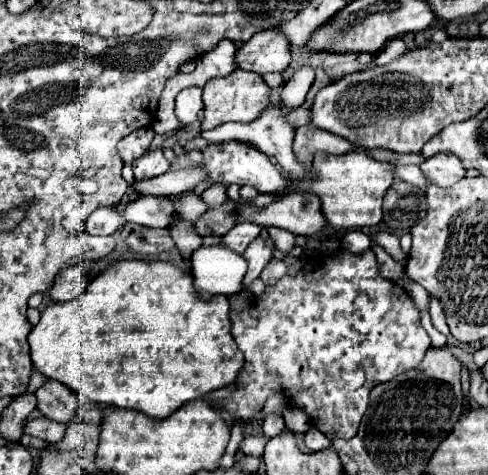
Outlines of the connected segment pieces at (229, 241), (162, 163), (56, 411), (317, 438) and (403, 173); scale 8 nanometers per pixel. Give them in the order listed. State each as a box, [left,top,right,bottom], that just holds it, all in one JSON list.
[[223,224,261,252],[133,150,171,180],[35,380,79,424],[303,428,331,452],[397,164,429,188]]

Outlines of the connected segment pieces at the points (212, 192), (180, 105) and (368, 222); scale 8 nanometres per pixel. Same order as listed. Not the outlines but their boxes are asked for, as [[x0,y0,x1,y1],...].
[[201,184,227,208],[175,88,203,126],[289,150,395,228]]

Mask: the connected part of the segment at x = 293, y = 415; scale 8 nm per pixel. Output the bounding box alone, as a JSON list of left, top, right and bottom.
[283,406,311,434]

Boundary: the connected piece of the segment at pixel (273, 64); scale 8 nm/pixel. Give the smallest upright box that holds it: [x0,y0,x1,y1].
[235,28,291,74]

